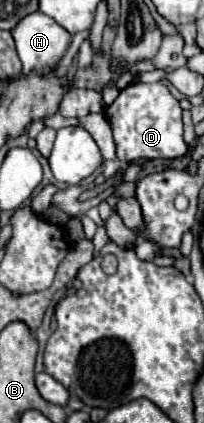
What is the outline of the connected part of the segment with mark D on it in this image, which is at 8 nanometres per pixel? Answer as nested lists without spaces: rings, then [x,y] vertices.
[[[131,83],[119,93],[115,103],[105,109],[105,115],[111,123],[117,157],[121,161],[137,163],[149,159],[177,159],[187,153],[179,101],[163,83]]]

